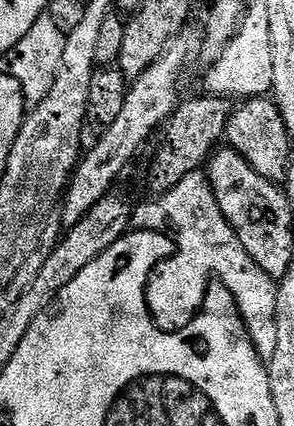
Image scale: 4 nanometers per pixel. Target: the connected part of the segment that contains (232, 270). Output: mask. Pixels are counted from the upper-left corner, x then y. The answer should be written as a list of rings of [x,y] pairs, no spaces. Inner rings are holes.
[[[189,175],[169,191],[161,192],[154,197],[151,203],[142,203],[139,207],[137,204],[132,211],[132,223],[135,228],[160,232],[165,232],[168,228],[172,239],[174,234],[174,239],[178,242],[178,252],[157,263],[150,274],[150,280],[146,282],[146,308],[150,311],[150,317],[154,325],[162,331],[184,329],[202,310],[206,290],[217,277],[238,302],[238,312],[246,322],[246,328],[250,331],[250,340],[254,343],[258,354],[263,360],[269,361],[276,351],[277,343],[275,276],[264,273],[264,269],[260,269],[260,265],[252,261],[244,245],[240,245],[229,221],[210,223],[210,211],[206,211],[206,219],[198,215],[198,223],[194,223],[194,215],[186,211],[190,195],[198,195],[198,191],[190,187]],[[178,207],[182,207],[182,211],[178,211]],[[174,215],[178,215],[178,219],[174,219]]]

